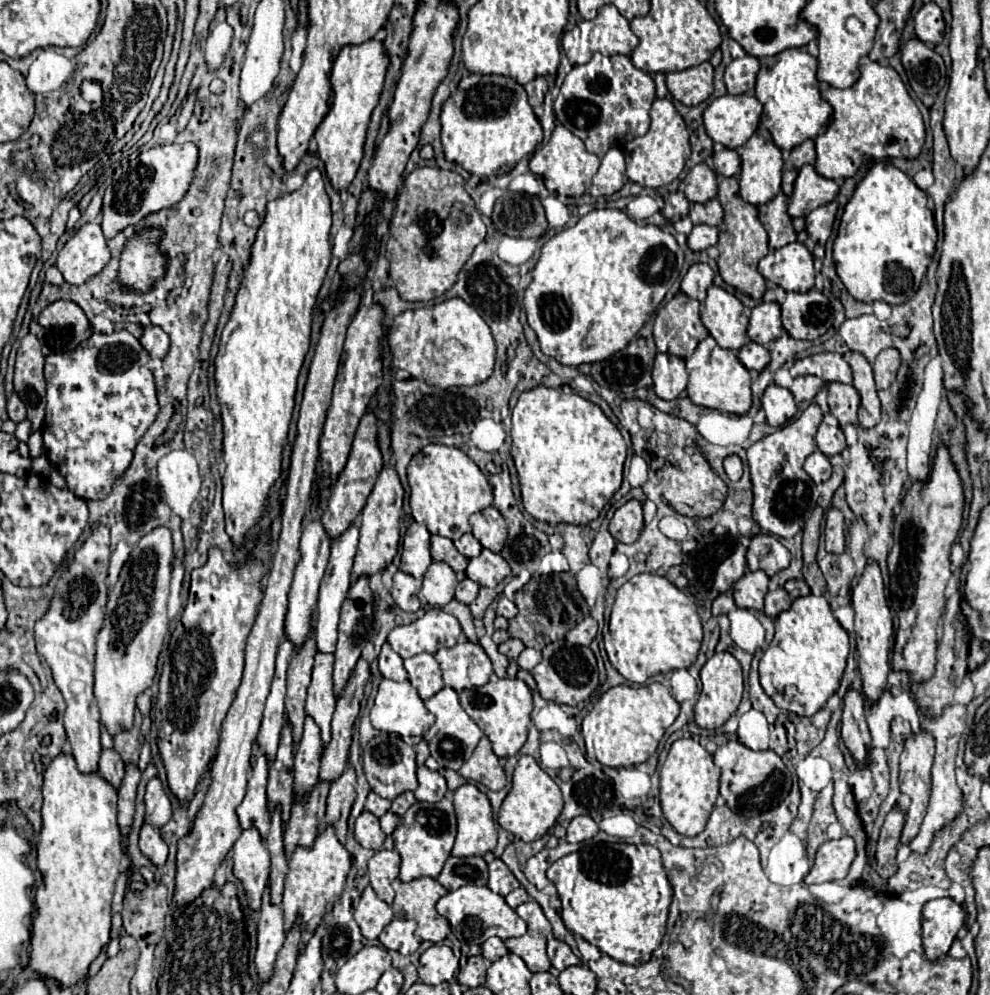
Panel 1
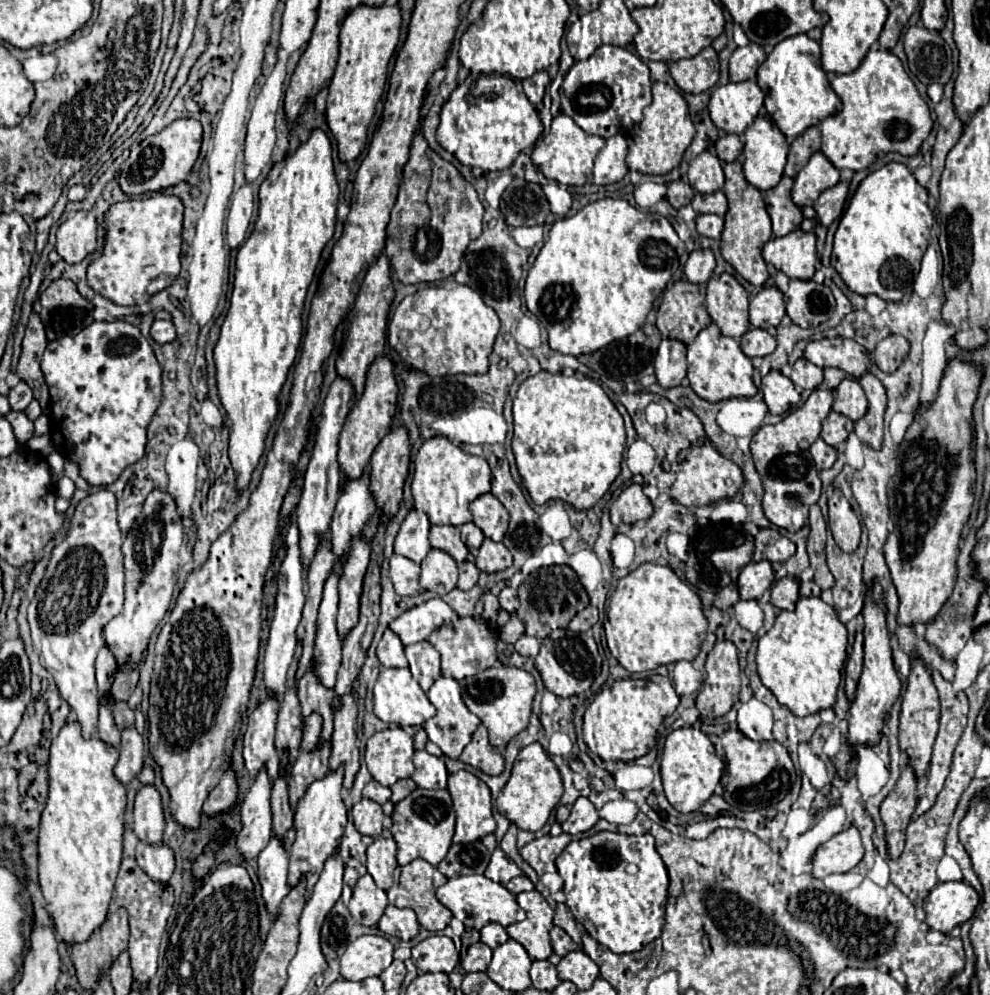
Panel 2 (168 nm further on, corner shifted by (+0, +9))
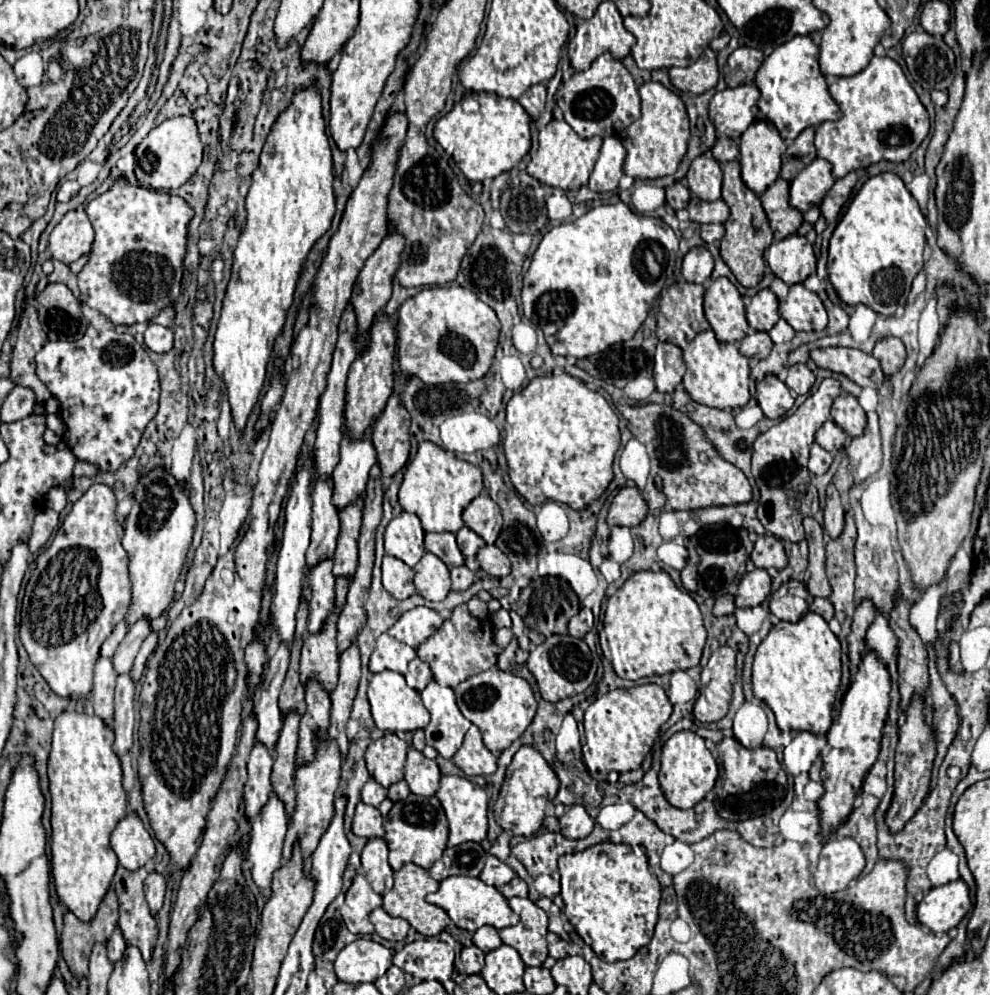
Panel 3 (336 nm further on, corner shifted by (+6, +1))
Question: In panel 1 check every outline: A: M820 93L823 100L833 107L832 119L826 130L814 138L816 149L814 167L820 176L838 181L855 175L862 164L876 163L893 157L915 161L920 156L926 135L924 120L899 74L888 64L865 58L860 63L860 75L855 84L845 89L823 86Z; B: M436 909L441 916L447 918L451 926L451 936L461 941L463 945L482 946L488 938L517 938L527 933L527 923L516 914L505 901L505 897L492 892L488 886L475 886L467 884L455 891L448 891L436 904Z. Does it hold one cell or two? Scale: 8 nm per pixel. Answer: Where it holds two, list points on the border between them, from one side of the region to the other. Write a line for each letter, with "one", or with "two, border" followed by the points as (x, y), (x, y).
A: one
B: one

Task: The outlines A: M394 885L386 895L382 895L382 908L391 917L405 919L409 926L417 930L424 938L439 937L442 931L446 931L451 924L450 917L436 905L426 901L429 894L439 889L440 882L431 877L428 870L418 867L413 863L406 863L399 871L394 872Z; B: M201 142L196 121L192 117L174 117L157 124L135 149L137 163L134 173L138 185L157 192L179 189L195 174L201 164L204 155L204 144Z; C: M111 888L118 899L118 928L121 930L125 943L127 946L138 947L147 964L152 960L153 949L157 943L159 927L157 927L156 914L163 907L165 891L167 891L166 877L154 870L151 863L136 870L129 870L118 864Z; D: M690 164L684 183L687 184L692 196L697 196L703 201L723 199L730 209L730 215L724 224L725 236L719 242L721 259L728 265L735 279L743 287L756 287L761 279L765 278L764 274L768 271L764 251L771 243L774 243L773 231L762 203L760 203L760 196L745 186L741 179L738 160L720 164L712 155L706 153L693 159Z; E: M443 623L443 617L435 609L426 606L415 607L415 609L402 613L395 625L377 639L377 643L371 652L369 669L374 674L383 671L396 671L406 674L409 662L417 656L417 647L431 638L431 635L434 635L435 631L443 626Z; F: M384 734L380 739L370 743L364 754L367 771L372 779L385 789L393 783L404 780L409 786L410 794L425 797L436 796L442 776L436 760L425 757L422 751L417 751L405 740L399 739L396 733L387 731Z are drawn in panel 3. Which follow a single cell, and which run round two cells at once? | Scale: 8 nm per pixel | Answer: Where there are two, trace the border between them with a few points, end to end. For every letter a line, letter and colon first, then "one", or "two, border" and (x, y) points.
A: one
B: one
C: two, border (152, 868), (147, 873), (142, 883), (142, 888), (146, 903), (155, 914)
D: two, border (720, 164), (721, 181), (722, 198)
E: two, border (386, 633), (401, 641), (416, 649)
F: two, border (411, 747), (406, 753), (403, 765), (404, 779)

